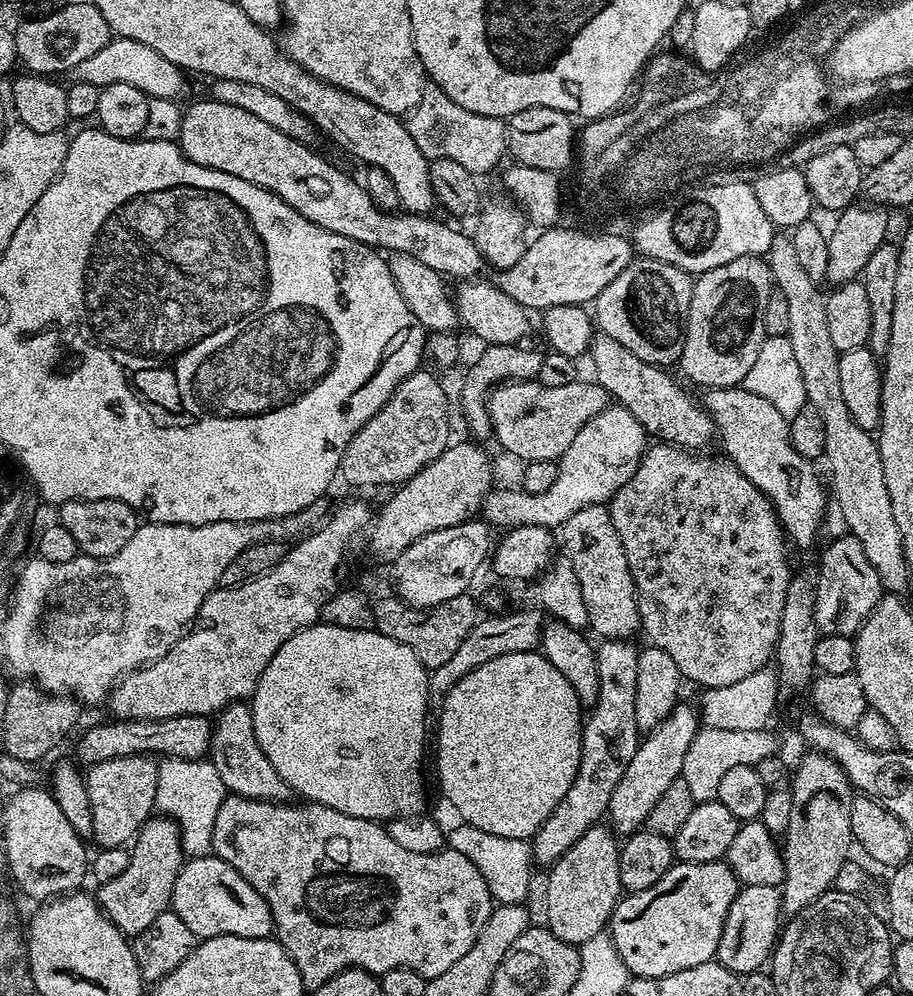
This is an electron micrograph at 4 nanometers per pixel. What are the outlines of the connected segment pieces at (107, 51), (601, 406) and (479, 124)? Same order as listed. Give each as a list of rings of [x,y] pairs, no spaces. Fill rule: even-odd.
[[[113,38],[108,41],[98,54],[90,54],[86,62],[78,62],[70,73],[75,82],[90,82],[90,86],[105,88],[111,84],[125,84],[142,90],[151,99],[166,98],[179,101],[184,92],[185,69],[179,68],[170,58],[162,58],[158,50],[150,50],[150,46],[142,46],[142,42],[134,42],[130,38]]]
[[[578,378],[566,386],[542,386],[539,380],[513,380],[497,384],[488,395],[488,413],[492,423],[492,436],[512,456],[517,456],[520,462],[529,460],[554,460],[559,461],[561,454],[574,442],[578,430],[610,406],[610,397],[602,385],[591,379]]]
[[[435,86],[425,87],[418,106],[408,113],[406,123],[410,138],[414,138],[418,150],[422,150],[429,162],[450,158],[450,162],[459,162],[466,170],[483,174],[491,168],[499,169],[500,159],[508,152],[508,130],[501,117],[462,110],[458,102],[446,98],[444,91]]]

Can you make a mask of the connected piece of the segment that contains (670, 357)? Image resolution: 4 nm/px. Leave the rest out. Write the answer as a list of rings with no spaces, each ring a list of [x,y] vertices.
[[[637,259],[628,264],[594,301],[594,324],[603,335],[622,342],[642,362],[672,366],[682,354],[694,280],[687,272],[661,260]]]

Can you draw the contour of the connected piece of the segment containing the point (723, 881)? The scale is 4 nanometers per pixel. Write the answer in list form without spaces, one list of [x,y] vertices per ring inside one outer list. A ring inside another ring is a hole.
[[[724,860],[698,862],[697,864],[676,862],[673,863],[670,870],[666,870],[666,874],[662,874],[662,878],[658,878],[658,882],[654,882],[654,886],[650,886],[650,890],[621,895],[620,901],[616,903],[616,909],[612,911],[610,935],[622,962],[626,962],[629,973],[636,978],[662,978],[670,974],[678,974],[678,970],[690,970],[690,966],[702,966],[709,963],[718,950],[718,942],[722,938],[722,926],[726,926],[726,914],[730,914],[730,906],[734,902],[734,898],[740,893],[741,887],[742,885],[737,880],[734,870]]]

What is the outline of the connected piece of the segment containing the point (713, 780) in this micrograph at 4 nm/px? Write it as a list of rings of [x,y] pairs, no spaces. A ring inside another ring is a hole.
[[[701,727],[695,738],[688,744],[682,762],[681,777],[690,786],[690,794],[697,802],[714,800],[718,794],[718,782],[722,782],[730,766],[743,764],[757,765],[763,759],[777,755],[776,736],[772,730],[718,730]]]

